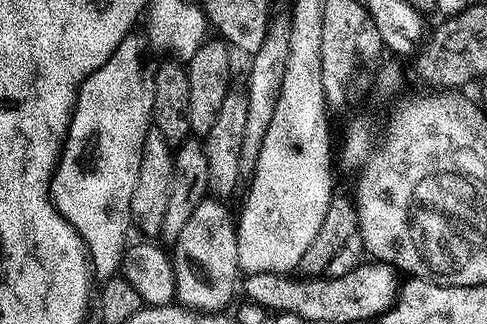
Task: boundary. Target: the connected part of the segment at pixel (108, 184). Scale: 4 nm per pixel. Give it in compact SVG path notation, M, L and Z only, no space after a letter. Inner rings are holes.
M130 34L82 82L82 86L76 95L76 105L72 111L72 121L68 132L64 136L64 149L60 151L60 161L54 165L52 173L52 205L57 212L62 213L74 226L74 230L84 239L84 246L88 250L91 271L97 281L111 280L121 271L125 249L130 244L128 239L128 227L133 227L132 199L134 188L138 186L138 176L142 170L144 148L147 146L148 133L153 131L154 121L154 90L156 81L144 69L144 51L150 48L149 41L137 34Z

